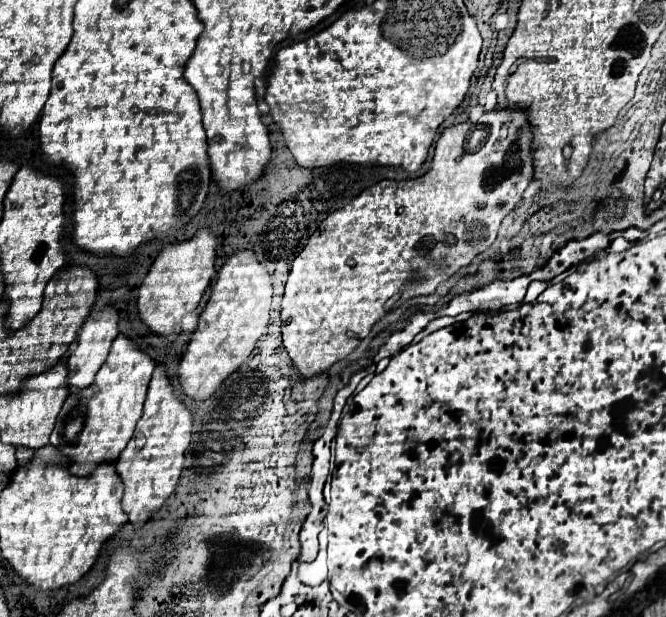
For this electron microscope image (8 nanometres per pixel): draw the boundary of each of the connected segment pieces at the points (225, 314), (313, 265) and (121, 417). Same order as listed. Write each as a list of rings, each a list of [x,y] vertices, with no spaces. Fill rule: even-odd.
[[[238,251],[232,255],[218,273],[212,295],[200,315],[198,329],[192,333],[192,341],[178,367],[180,385],[188,397],[194,401],[210,399],[218,387],[248,361],[256,341],[266,333],[270,303],[272,283],[264,265],[254,259],[252,251]]]
[[[494,109],[494,111],[488,111],[482,115],[482,127],[488,129],[488,137],[484,141],[484,145],[476,151],[476,153],[468,153],[464,149],[464,141],[466,141],[466,135],[470,129],[474,129],[474,123],[460,123],[456,127],[448,127],[438,143],[436,143],[436,153],[434,153],[434,159],[432,159],[432,167],[430,171],[424,175],[424,177],[418,177],[418,179],[410,179],[410,181],[390,181],[390,179],[384,179],[380,181],[378,185],[374,187],[368,187],[366,191],[362,191],[356,199],[352,199],[348,205],[344,205],[342,209],[330,213],[316,229],[316,233],[308,239],[306,247],[300,251],[300,255],[294,259],[292,263],[292,271],[288,275],[288,281],[286,281],[286,291],[284,291],[284,297],[282,297],[282,343],[284,343],[284,349],[292,361],[292,365],[298,369],[298,375],[302,379],[310,379],[310,377],[316,377],[316,375],[322,375],[326,373],[336,361],[342,361],[344,357],[348,357],[360,343],[362,337],[366,337],[370,333],[370,329],[374,327],[374,323],[378,323],[386,311],[384,311],[384,303],[400,293],[400,301],[406,301],[410,297],[418,297],[418,295],[430,295],[436,291],[438,283],[442,281],[448,281],[454,273],[458,273],[462,267],[470,265],[470,261],[486,251],[496,235],[498,235],[498,227],[502,223],[502,219],[514,209],[514,205],[520,201],[524,189],[530,185],[532,181],[532,135],[530,135],[530,125],[528,125],[528,117],[522,113],[522,109]]]
[[[118,335],[112,343],[106,363],[96,373],[94,383],[64,401],[64,407],[50,437],[50,445],[54,445],[64,455],[64,463],[68,465],[70,473],[84,477],[92,475],[94,467],[98,467],[100,463],[118,461],[120,453],[134,435],[138,419],[142,417],[142,407],[154,367],[154,361],[146,353],[136,349],[128,337]],[[76,419],[82,421],[82,431],[74,437],[72,443],[68,443],[64,437],[64,427],[66,423]]]

